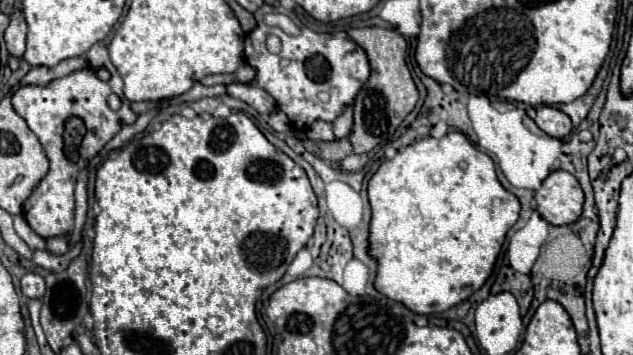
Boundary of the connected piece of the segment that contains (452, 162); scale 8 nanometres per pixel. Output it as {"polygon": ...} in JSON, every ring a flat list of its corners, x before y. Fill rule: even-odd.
{"polygon":[[452,130,444,138,422,138,420,142,414,142,402,150,392,160,386,160,380,164,378,172,368,182,368,196,372,206,372,222,370,222,370,254,378,260,378,274,376,274,376,290,396,302,402,302,406,308,410,308,416,314,432,314,432,312,444,312,462,300,466,300,470,294,474,294,492,274,494,262,502,250,502,244,506,240,506,232,516,224,518,220,518,198,504,190,504,186,498,182,494,172,494,162,486,152,480,152,462,132]]}

